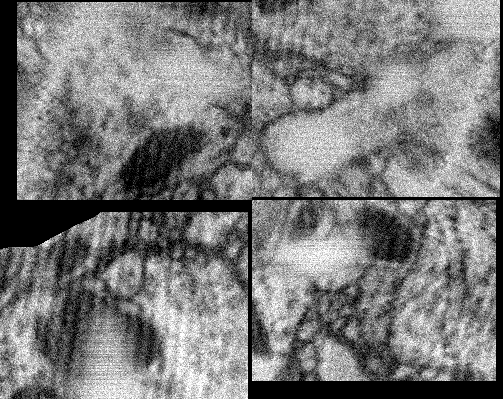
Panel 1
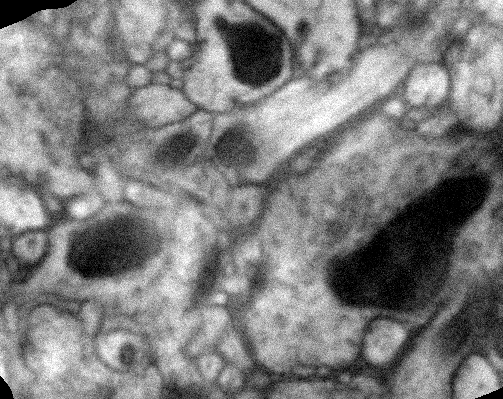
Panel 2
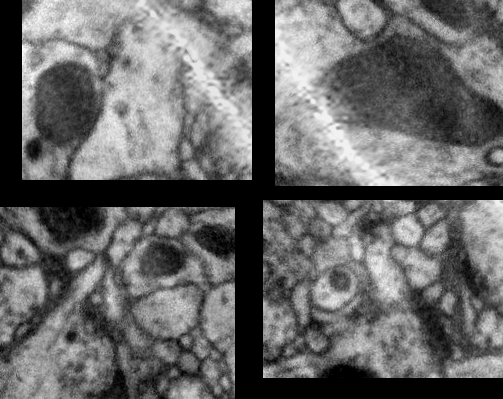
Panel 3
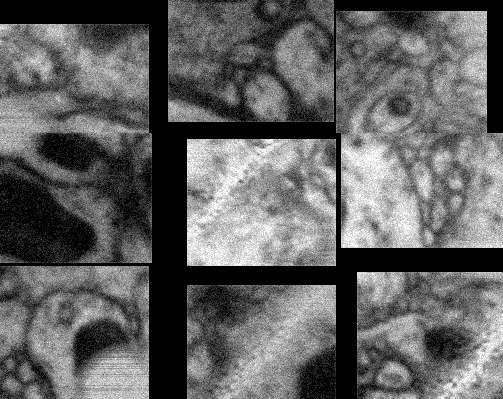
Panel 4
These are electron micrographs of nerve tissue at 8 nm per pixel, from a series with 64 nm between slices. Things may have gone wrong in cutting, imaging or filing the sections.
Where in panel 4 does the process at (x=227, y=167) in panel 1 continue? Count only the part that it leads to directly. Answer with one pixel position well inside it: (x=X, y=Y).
(x=213, y=163)

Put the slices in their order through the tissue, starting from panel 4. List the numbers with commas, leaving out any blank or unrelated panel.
4, 3, 2, 1

